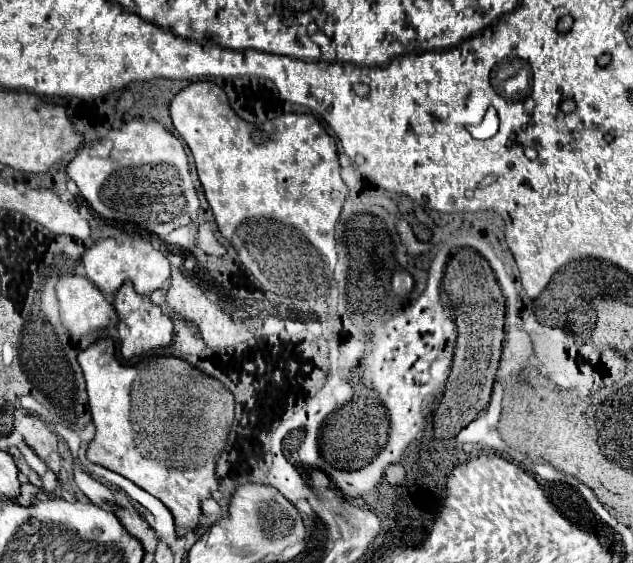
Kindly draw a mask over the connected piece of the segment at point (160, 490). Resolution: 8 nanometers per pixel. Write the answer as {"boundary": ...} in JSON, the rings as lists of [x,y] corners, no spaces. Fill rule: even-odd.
{"boundary":[[[108,338],[82,350],[78,354],[78,362],[84,370],[92,422],[96,426],[96,436],[88,444],[86,458],[128,478],[158,498],[174,516],[176,536],[184,536],[194,530],[202,514],[200,500],[210,498],[212,490],[218,488],[214,466],[224,450],[230,426],[234,422],[234,398],[230,390],[174,356],[150,356],[136,366],[124,366],[114,356],[112,340]]]}

